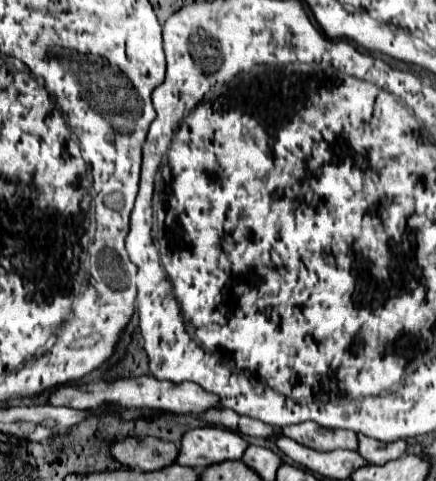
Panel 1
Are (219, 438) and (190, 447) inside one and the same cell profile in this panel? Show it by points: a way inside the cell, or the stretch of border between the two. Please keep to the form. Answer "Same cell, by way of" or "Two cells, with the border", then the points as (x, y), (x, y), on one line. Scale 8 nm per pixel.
Same cell, by way of (196, 432)

